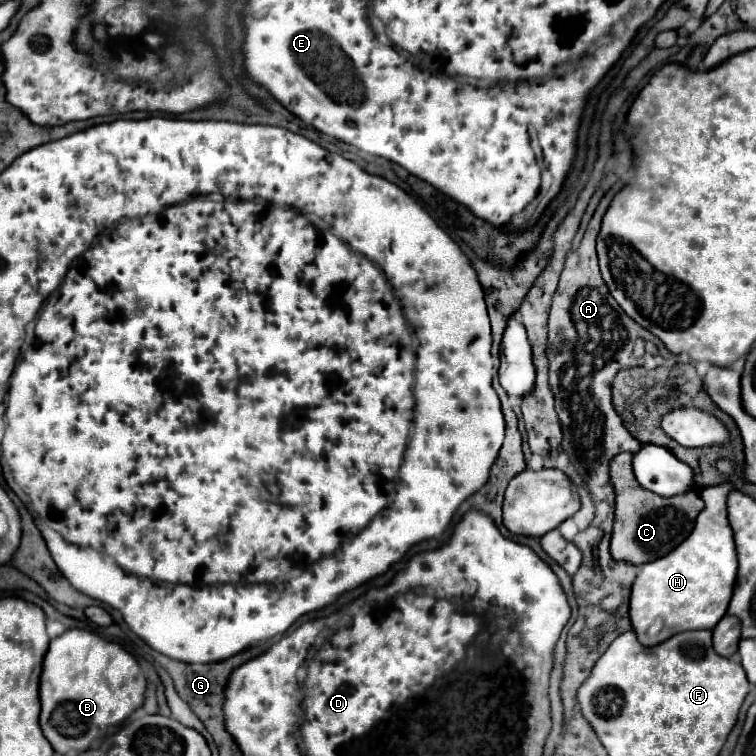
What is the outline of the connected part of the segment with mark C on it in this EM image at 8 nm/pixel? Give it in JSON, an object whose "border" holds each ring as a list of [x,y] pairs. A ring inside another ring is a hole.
{"border":[[[619,453],[609,463],[609,477],[615,489],[615,521],[609,551],[615,561],[643,565],[667,555],[689,537],[695,527],[695,517],[703,509],[703,501],[697,491],[687,491],[675,497],[661,497],[641,489],[631,469],[631,457],[631,453]]]}

